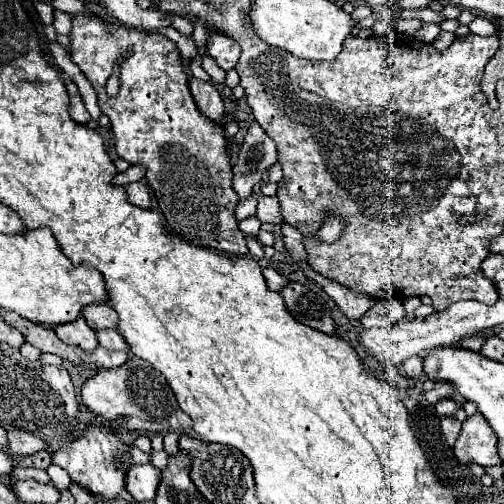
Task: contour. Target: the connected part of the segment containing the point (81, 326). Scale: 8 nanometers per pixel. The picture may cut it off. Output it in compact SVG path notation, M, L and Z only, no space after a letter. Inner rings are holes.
M79 317L79 319L73 321L73 323L57 325L57 327L55 327L55 333L57 333L57 337L59 337L63 343L79 345L79 347L85 349L85 351L95 351L97 345L99 345L95 331L85 323L83 317Z

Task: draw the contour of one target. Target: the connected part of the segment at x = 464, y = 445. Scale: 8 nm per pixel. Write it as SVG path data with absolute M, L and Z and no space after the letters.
M481 413L467 417L453 451L465 465L479 463L483 467L489 467L501 461L497 455L497 437Z

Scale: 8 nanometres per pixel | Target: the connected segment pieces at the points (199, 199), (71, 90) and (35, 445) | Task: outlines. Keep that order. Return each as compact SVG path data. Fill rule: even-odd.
M71 15L73 31L71 31L71 59L89 79L93 89L99 97L99 109L103 115L109 117L111 129L115 133L115 147L117 155L131 165L145 165L145 181L155 191L157 203L161 213L165 215L169 227L185 241L193 245L201 245L207 249L217 249L225 253L245 255L247 243L245 235L237 227L235 207L237 207L237 193L233 191L233 171L227 155L227 141L223 137L223 129L211 123L207 117L201 115L197 109L191 91L187 87L187 73L181 65L181 55L173 41L169 41L161 33L145 33L137 29L119 27L117 23L103 23L101 19L79 17ZM121 53L133 53L125 61L119 63L119 81L121 91L115 97L105 93L105 81L113 73L113 65L117 65L117 57Z
M67 79L67 81L65 81L65 87L67 87L67 93L69 93L69 101L71 101L71 103L69 103L69 113L71 113L73 121L85 125L85 123L91 119L91 115L87 113L85 105L83 105L83 99L81 99L81 95L79 95L77 85Z
M11 429L7 431L7 439L9 439L9 451L17 457L25 457L25 455L33 455L41 449L47 449L47 443L41 441L39 437L21 431L21 429Z

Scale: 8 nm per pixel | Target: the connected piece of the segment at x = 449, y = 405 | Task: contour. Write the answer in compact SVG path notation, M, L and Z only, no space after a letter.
M443 399L443 401L439 401L439 403L435 405L435 411L437 411L439 415L453 415L457 409L459 409L459 403L455 403L453 399Z

